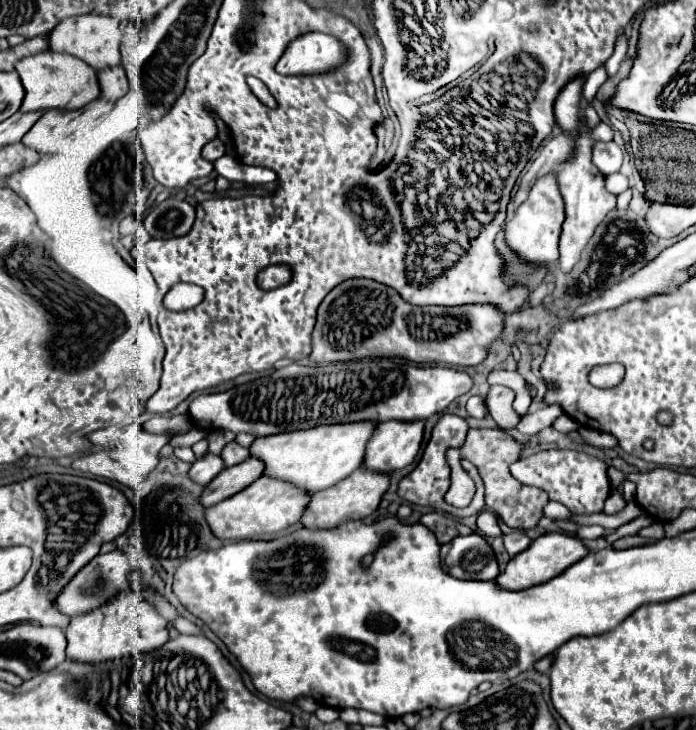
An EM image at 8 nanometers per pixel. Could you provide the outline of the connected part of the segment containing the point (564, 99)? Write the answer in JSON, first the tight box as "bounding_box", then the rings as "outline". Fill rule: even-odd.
{"bounding_box":[556,78,584,130],"outline":[[[574,78],[564,86],[560,96],[556,98],[556,122],[562,130],[574,130],[578,128],[578,102],[582,98],[582,84],[584,78]]]}

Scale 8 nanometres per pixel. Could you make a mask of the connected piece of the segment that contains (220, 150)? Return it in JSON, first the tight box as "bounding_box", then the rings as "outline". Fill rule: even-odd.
{"bounding_box":[202,138,224,162],"outline":[[[214,138],[212,142],[208,142],[208,144],[202,148],[202,156],[204,156],[204,160],[208,160],[208,162],[216,162],[220,156],[224,156],[224,144],[222,144],[218,138]]]}

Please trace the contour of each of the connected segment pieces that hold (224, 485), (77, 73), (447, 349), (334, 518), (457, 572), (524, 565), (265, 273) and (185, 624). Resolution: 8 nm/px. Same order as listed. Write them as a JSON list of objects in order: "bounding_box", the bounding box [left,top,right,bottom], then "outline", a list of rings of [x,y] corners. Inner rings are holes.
[{"bounding_box":[202,456,264,508],"outline":[[[250,456],[248,460],[224,468],[204,490],[202,494],[202,504],[208,508],[212,504],[218,504],[226,498],[230,498],[232,494],[244,490],[246,486],[250,486],[254,480],[258,480],[264,474],[264,462]]]},{"bounding_box":[16,50,100,112],"outline":[[[44,50],[38,54],[26,56],[24,60],[16,62],[16,72],[20,74],[20,80],[26,88],[26,96],[20,106],[20,112],[50,110],[50,108],[78,110],[100,96],[100,84],[96,76],[98,72],[92,70],[90,64],[84,64],[84,60],[76,56],[68,56],[64,52]]]},{"bounding_box":[310,278,504,366],"outline":[[[352,278],[340,282],[318,308],[318,320],[312,334],[312,354],[310,360],[316,364],[322,362],[346,362],[352,358],[366,356],[386,356],[386,358],[404,358],[416,364],[454,364],[454,366],[472,366],[480,364],[486,358],[488,346],[498,340],[504,332],[504,314],[490,304],[484,306],[414,306],[402,300],[402,296],[376,280]]]},{"bounding_box":[302,468,390,530],"outline":[[[358,468],[348,478],[334,484],[332,488],[316,492],[310,500],[304,516],[302,516],[302,524],[306,528],[312,528],[312,530],[314,528],[322,530],[322,528],[336,528],[336,526],[340,526],[348,520],[366,518],[378,508],[378,504],[380,504],[384,492],[388,490],[388,486],[390,486],[390,474],[374,472],[374,470],[368,470],[368,468]]]},{"bounding_box":[442,534,498,580],"outline":[[[482,534],[456,536],[456,540],[442,546],[444,564],[450,576],[460,580],[494,580],[498,564],[494,550]]]},{"bounding_box":[496,532,588,590],"outline":[[[548,532],[548,534],[538,536],[528,546],[528,550],[514,556],[508,562],[506,570],[496,578],[496,584],[504,590],[524,590],[528,586],[536,586],[536,584],[548,582],[552,576],[558,576],[568,566],[582,560],[586,554],[588,554],[588,548],[584,546],[584,542],[578,536],[568,536],[568,534],[562,534],[562,532]]]},{"bounding_box":[256,264,292,290],"outline":[[[278,264],[278,266],[264,268],[258,274],[256,284],[260,284],[260,288],[264,288],[264,290],[274,290],[278,286],[288,284],[288,280],[292,280],[292,270],[288,266],[284,266],[284,264]]]},{"bounding_box":[174,618,200,634],"outline":[[[176,618],[174,628],[178,632],[184,632],[184,634],[200,634],[200,628],[196,624],[192,624],[190,620],[186,620],[186,618]]]}]

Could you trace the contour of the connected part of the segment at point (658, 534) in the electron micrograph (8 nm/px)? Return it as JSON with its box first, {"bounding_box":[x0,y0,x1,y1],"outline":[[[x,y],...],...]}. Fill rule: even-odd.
{"bounding_box":[638,522,664,540],"outline":[[[652,522],[648,528],[642,528],[638,534],[646,536],[646,538],[658,538],[660,540],[660,538],[664,538],[664,528],[660,522]]]}

